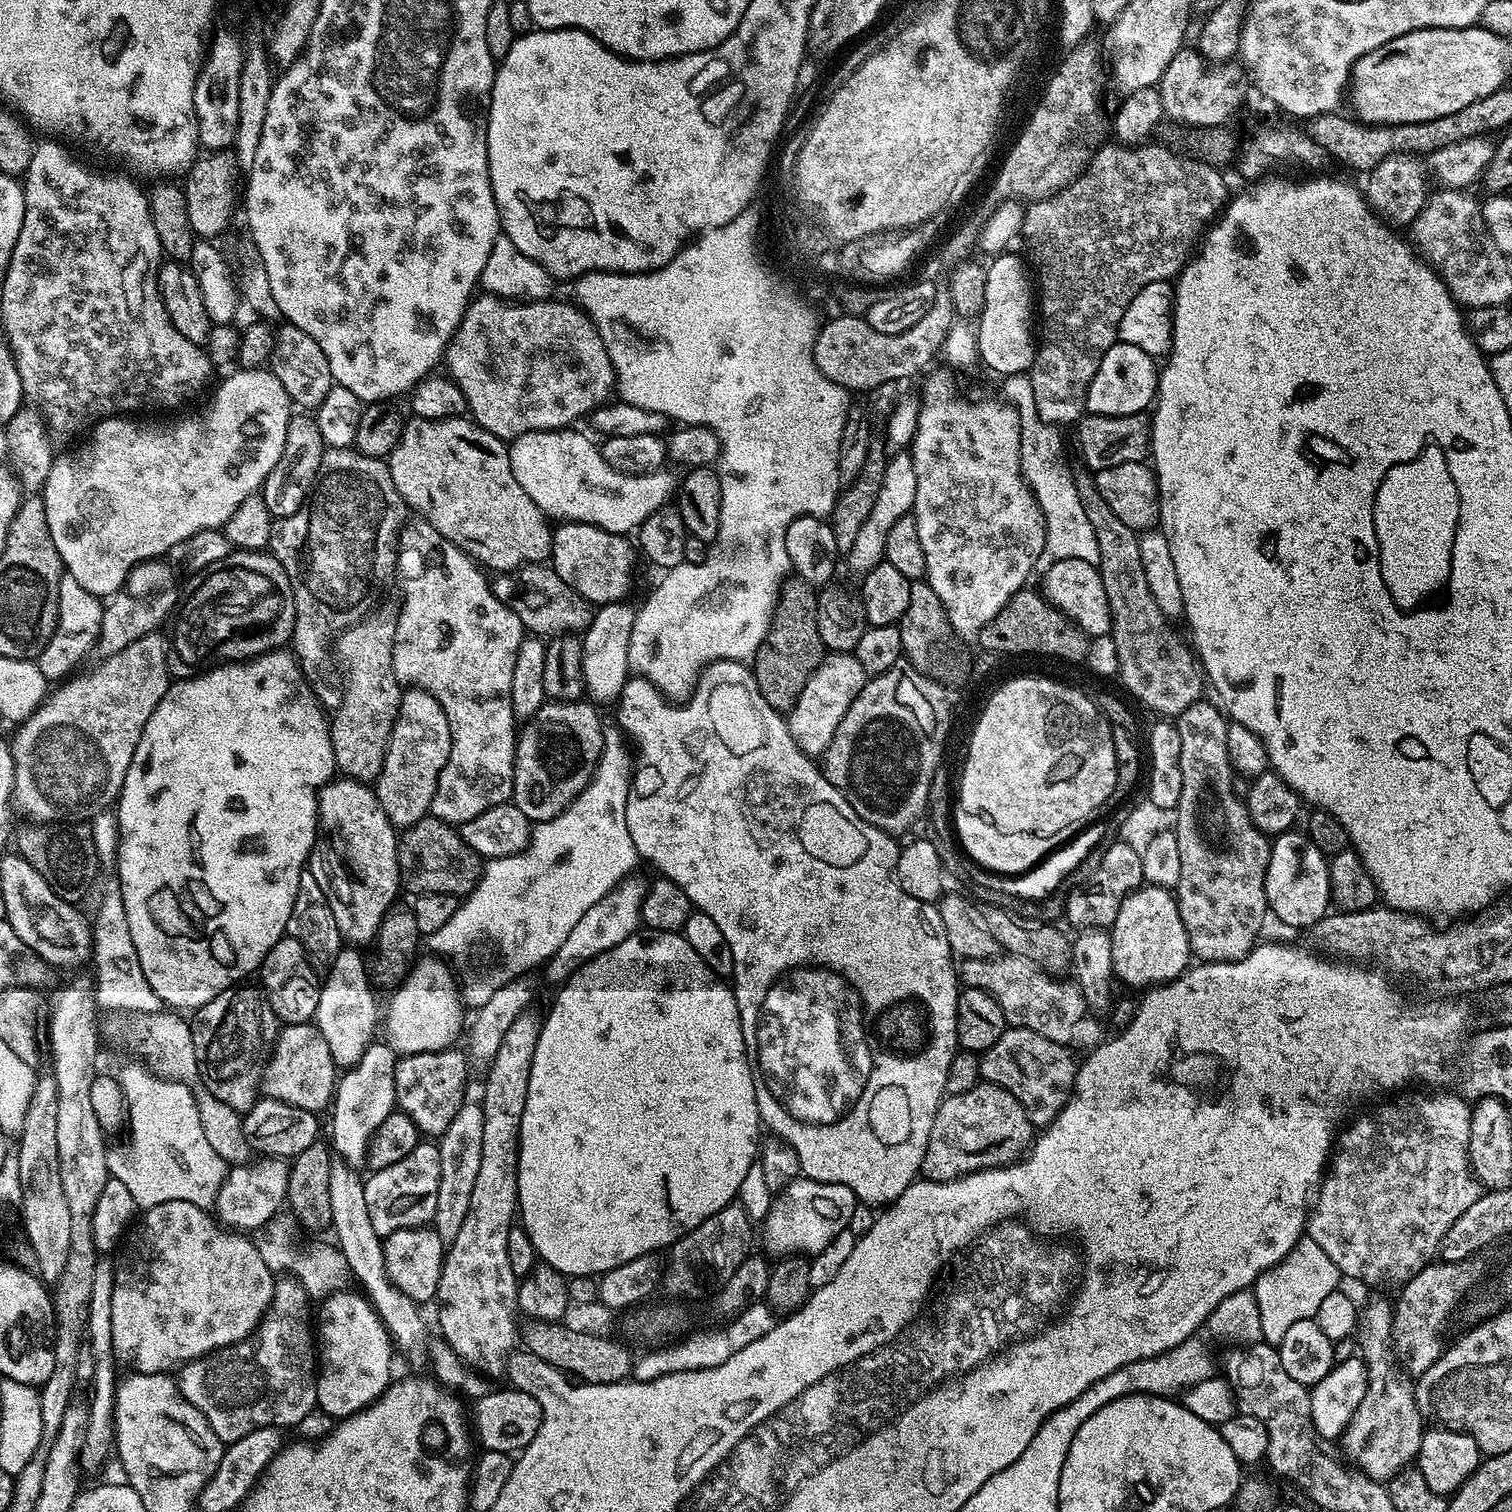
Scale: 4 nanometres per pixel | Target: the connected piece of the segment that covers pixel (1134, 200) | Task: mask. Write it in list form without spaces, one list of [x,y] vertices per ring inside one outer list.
[[[1119,142],[1108,143],[1101,143],[1099,149],[1093,152],[1092,159],[1089,160],[1083,174],[1067,184],[1061,192],[1055,192],[1050,199],[1029,203],[1023,213],[1022,240],[1028,243],[1028,252],[1032,255],[1030,264],[1034,269],[1035,283],[1038,285],[1038,347],[1030,375],[1038,414],[1044,421],[1055,426],[1075,425],[1080,417],[1085,415],[1084,399],[1090,382],[1094,374],[1098,374],[1098,366],[1106,350],[1110,350],[1110,346],[1118,342],[1122,314],[1126,314],[1126,306],[1134,302],[1138,290],[1142,290],[1142,286],[1150,286],[1150,282],[1171,281],[1179,277],[1185,264],[1192,260],[1206,229],[1223,213],[1230,199],[1230,191],[1228,192],[1223,178],[1220,177],[1221,169],[1213,166],[1209,161],[1193,158],[1191,155],[1178,156],[1166,148],[1159,148],[1158,145],[1152,144],[1153,142],[1145,143],[1143,146],[1125,146]]]

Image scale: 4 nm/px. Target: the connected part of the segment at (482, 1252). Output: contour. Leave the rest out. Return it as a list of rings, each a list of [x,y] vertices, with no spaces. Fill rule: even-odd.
[[[525,1011],[511,1024],[502,1038],[502,1046],[498,1046],[487,1065],[488,1081],[484,1084],[482,1099],[482,1166],[478,1166],[478,1179],[474,1182],[474,1194],[470,1194],[470,1210],[466,1210],[462,1230],[458,1230],[458,1238],[450,1241],[444,1253],[436,1291],[440,1304],[439,1335],[472,1366],[499,1365],[513,1349],[515,1344],[512,1343],[518,1340],[518,1323],[515,1322],[518,1277],[510,1270],[506,1234],[510,1234],[518,1212],[516,1171],[520,1123],[526,1106],[534,1046],[538,1046],[542,1023],[541,1017],[533,1012]]]

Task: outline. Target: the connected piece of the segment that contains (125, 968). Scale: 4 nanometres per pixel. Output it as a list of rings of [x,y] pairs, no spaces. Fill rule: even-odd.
[[[108,874],[104,880],[100,905],[96,908],[96,918],[94,916],[91,921],[91,930],[91,961],[96,962],[95,999],[101,1005],[109,1004],[109,1009],[112,1010],[157,1011],[162,1002],[142,974],[142,962],[138,962],[138,950],[134,950],[134,938],[130,938],[130,922],[126,922],[126,906],[122,902],[120,879],[114,874]]]

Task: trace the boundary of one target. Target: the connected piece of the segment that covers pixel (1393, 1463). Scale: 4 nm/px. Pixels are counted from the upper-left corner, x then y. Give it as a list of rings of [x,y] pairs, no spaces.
[[[1376,1302],[1365,1312],[1363,1309],[1356,1338],[1360,1340],[1362,1359],[1368,1365],[1368,1385],[1366,1394],[1362,1394],[1362,1402],[1358,1402],[1358,1410],[1354,1410],[1350,1422],[1344,1427],[1343,1436],[1338,1440],[1338,1444],[1344,1447],[1343,1459],[1348,1459],[1349,1465],[1355,1466],[1369,1480],[1381,1482],[1391,1480],[1415,1461],[1426,1431],[1414,1399],[1413,1385],[1403,1375],[1396,1376],[1397,1369],[1390,1363],[1391,1332],[1389,1305]]]

